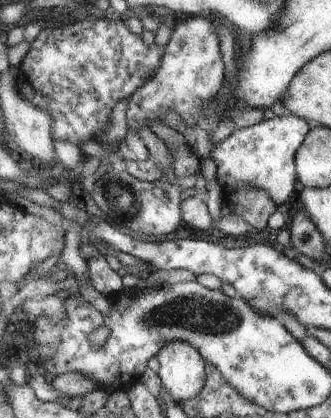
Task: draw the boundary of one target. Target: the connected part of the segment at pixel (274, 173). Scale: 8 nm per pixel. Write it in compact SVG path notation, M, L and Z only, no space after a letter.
M286 113L273 119L242 129L213 148L211 157L217 164L217 180L224 193L237 193L250 185L267 191L272 199L283 209L285 202L293 198L300 183L298 175L298 152L312 131L313 124L307 119Z

